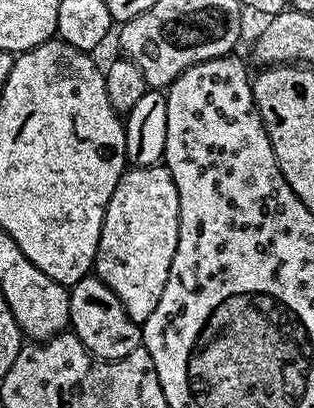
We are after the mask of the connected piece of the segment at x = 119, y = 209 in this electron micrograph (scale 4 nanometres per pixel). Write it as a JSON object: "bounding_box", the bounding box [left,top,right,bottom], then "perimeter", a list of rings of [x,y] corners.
{"bounding_box":[95,163,179,325],"perimeter":[[[164,163],[152,164],[146,168],[126,167],[125,172],[119,178],[119,182],[115,186],[115,190],[111,194],[111,202],[107,202],[105,207],[105,217],[103,218],[103,226],[101,227],[101,237],[99,238],[99,246],[97,247],[97,258],[95,261],[95,275],[106,284],[107,287],[115,294],[115,298],[119,298],[119,302],[123,302],[123,310],[127,310],[127,314],[136,324],[144,325],[147,318],[151,318],[155,306],[159,306],[159,298],[163,298],[163,286],[167,286],[167,274],[171,274],[171,258],[175,258],[175,246],[179,242],[179,190],[175,190],[175,178],[171,178],[169,169]]]}

